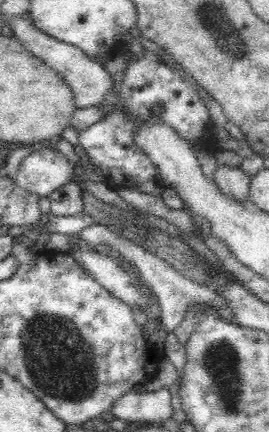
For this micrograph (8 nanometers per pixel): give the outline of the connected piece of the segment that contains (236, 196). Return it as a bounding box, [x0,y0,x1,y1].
[214,165,250,201]

